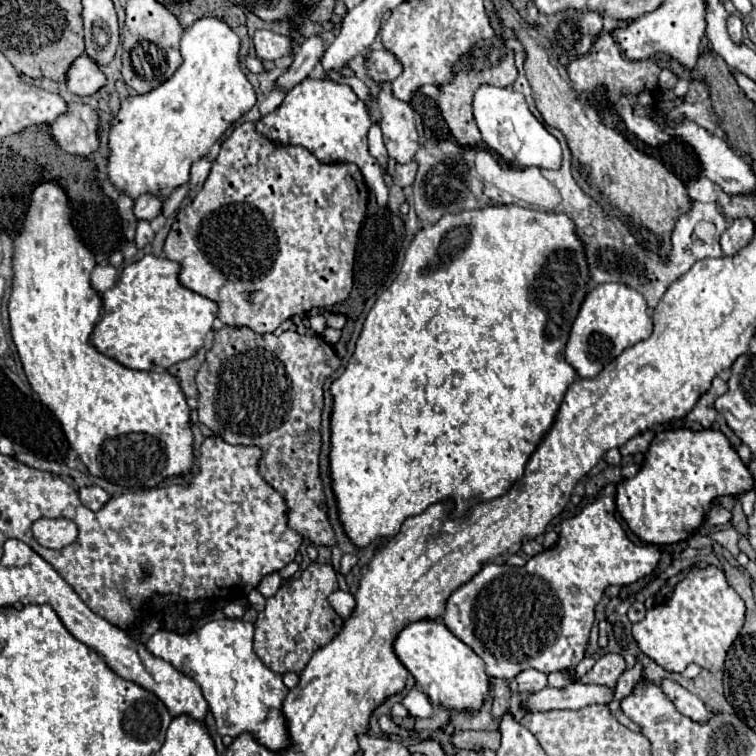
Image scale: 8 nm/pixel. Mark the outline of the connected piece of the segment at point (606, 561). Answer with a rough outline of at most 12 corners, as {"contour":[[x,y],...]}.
{"contour":[[615,485],[523,567],[485,565],[443,623],[489,677],[585,657],[609,585],[661,553]]}

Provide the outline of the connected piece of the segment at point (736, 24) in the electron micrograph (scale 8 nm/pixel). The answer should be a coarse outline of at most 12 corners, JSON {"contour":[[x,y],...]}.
{"contour":[[729,15],[727,31],[733,41],[741,41],[743,23],[737,15]]}

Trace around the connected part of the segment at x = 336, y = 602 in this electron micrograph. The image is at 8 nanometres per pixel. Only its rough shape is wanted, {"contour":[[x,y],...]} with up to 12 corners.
{"contour":[[335,591],[329,595],[331,607],[347,619],[353,613],[351,593]]}

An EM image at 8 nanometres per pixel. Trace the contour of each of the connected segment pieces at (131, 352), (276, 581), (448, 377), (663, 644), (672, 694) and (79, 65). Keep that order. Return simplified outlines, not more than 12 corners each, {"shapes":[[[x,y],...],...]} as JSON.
{"shapes":[[[177,261],[127,265],[101,295],[99,353],[149,371],[193,357],[217,303]],[[279,573],[265,575],[257,589],[271,597],[281,587]],[[445,213],[331,383],[355,547],[505,495],[577,377],[565,213]],[[715,565],[693,567],[633,625],[671,673],[715,673],[745,603]],[[673,679],[661,689],[689,719],[705,723],[713,715],[705,703]],[[87,55],[67,71],[67,89],[93,95],[105,85],[99,65]]]}

